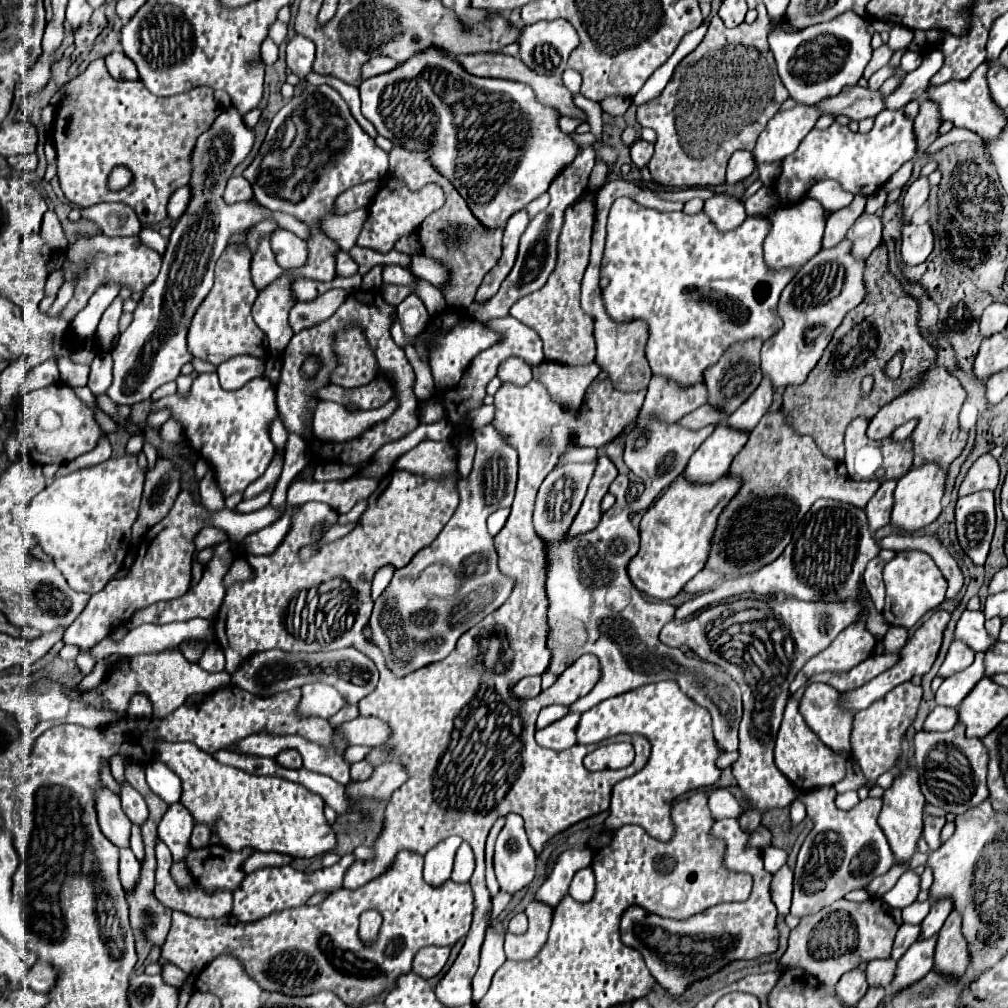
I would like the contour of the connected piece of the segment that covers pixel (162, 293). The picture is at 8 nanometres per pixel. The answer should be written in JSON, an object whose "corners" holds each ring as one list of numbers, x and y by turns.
{"corners":[[234,107,224,109,224,113,214,121,212,129,200,135,192,153,192,201,186,213,176,223,176,227,172,229,170,243,162,257,162,269,156,281,144,291,144,297,140,299,134,311,134,321,120,335,118,345,112,349,114,381,108,387,106,395,116,405,136,405,140,401,150,399,150,395,160,385,176,381,182,365,192,361,192,355,186,347,186,331,190,327,194,311,200,307,202,299,206,299,210,287,214,285,214,265,232,235,244,233,248,227,266,217,274,217,282,229,290,229,300,239,310,237,310,227,292,215,280,211,272,213,256,201,242,201,234,205,224,203,224,187,234,167,244,161,252,145,254,131,250,131,242,123,242,115,234,111]]}

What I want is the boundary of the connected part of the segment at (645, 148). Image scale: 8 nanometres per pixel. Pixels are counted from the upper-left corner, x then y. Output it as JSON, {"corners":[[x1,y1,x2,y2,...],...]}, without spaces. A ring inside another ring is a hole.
{"corners":[[638,139,632,149,630,149,630,155,632,155,632,163,638,167,638,169,644,169,648,165,648,161,652,159,652,153,654,153,654,145,650,145,648,141,644,139]]}

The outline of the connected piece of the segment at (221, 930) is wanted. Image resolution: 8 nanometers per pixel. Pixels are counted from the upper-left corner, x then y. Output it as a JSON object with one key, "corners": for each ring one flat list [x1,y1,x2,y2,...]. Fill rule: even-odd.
{"corners":[[402,851,390,871,356,891,342,887,332,891,320,905,276,911,254,923,242,923,234,915,198,919,174,911,170,933,162,945,162,957,192,973,194,969,204,969,220,953,230,951,266,991,302,997,328,989,346,1005,364,1003,378,997,388,985,394,987,398,975,412,969,412,959,420,947,452,947,470,929,474,911,470,885,446,881,442,887,430,887,422,879,422,865,422,855],[368,909,376,909,384,919,378,941,372,947,364,947,358,937,358,919]]}

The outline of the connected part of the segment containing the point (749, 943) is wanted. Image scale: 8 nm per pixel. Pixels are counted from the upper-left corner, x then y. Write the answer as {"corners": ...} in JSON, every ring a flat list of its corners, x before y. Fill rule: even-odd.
{"corners":[[736,819,716,821,712,827,712,835,726,839,728,845,726,867,752,875,754,889,748,903,716,905,684,921,650,915,636,905,622,915,622,925,620,925,622,943,642,953,646,967,650,969,654,979,668,991,672,999,678,999,694,981,712,977,732,961,738,959,750,961,762,955,770,955,778,949,778,929,776,929,778,913,770,899,772,875,762,865,762,855,760,855,762,851,746,851,750,833,742,831],[676,935,680,939,674,939]]}

